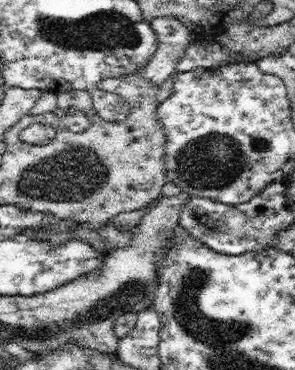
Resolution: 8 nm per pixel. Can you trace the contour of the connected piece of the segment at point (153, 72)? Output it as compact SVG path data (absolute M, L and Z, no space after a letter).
M173 16L153 18L150 24L155 30L159 47L142 69L142 76L149 83L161 86L176 71L176 63L193 40L192 31Z

